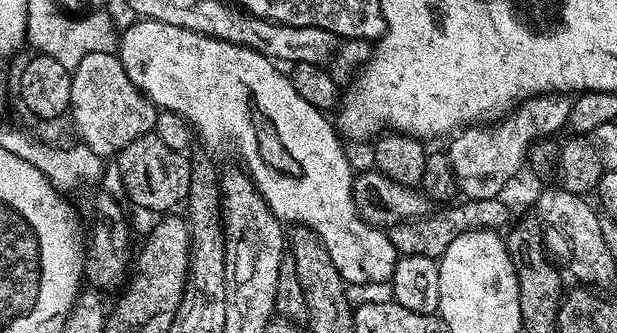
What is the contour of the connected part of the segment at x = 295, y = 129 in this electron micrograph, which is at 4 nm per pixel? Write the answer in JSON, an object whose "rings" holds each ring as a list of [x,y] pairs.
{"rings":[[[138,17],[133,21],[137,22],[120,31],[119,45],[115,51],[131,84],[155,107],[170,110],[184,118],[195,131],[199,142],[214,150],[209,152],[217,155],[237,149],[244,169],[263,200],[267,200],[275,217],[283,224],[296,224],[314,230],[327,248],[331,264],[339,268],[339,276],[350,287],[388,283],[395,272],[398,252],[384,229],[367,224],[359,216],[353,203],[355,169],[341,147],[342,135],[335,129],[334,123],[332,126],[325,119],[328,117],[322,111],[307,104],[307,100],[295,92],[292,77],[286,71],[284,74],[281,71],[284,69],[274,59],[266,58],[258,50],[236,46],[221,38],[208,38],[205,34],[179,28],[175,24],[163,24],[159,20]]]}

